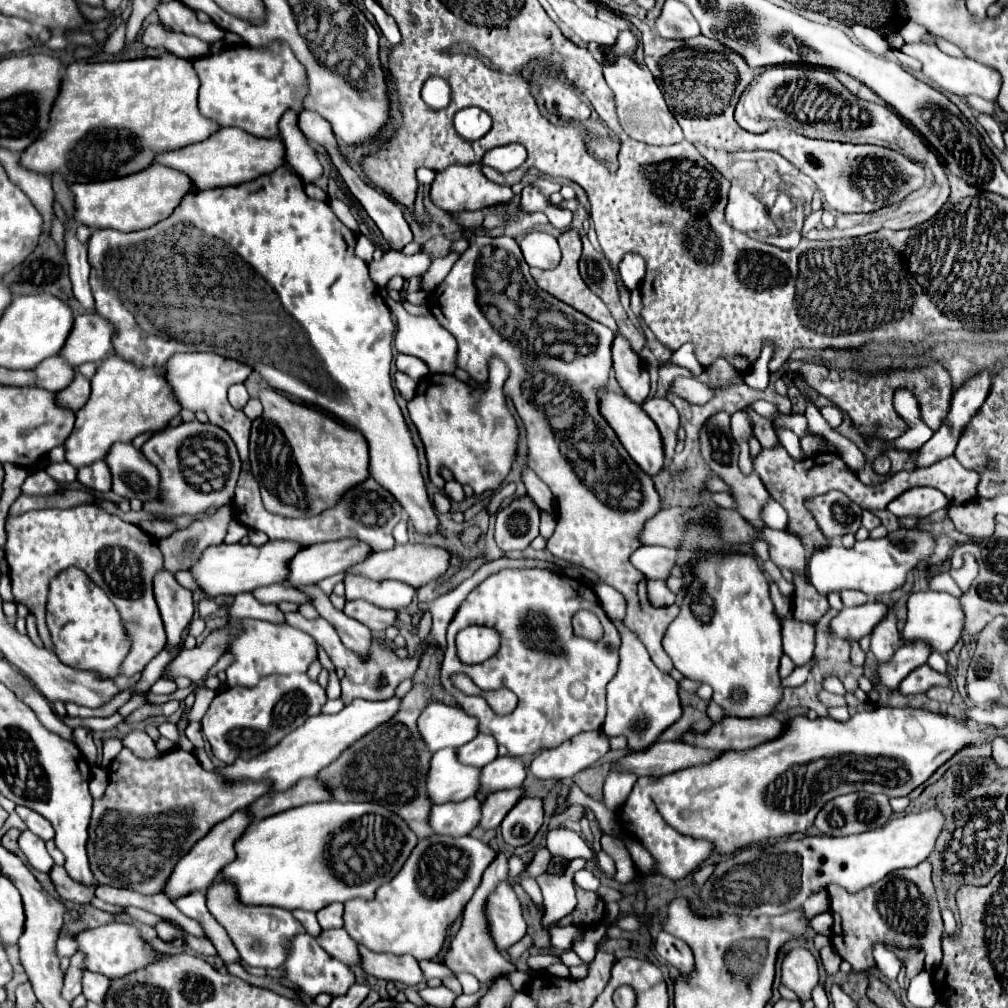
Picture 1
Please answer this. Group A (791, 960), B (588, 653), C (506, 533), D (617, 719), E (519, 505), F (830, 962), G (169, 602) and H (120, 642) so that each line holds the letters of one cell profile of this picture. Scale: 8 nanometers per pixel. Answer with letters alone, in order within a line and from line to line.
A
B
C E
D
F
G
H

